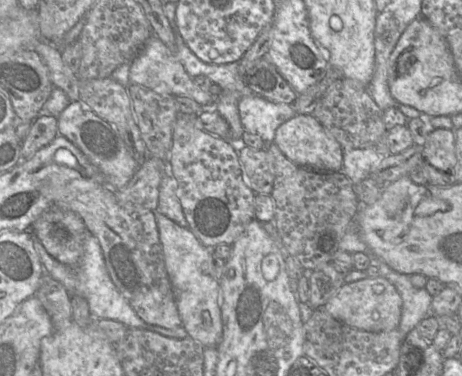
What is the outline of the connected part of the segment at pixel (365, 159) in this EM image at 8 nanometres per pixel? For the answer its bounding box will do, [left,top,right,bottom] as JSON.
[342,147,381,185]

